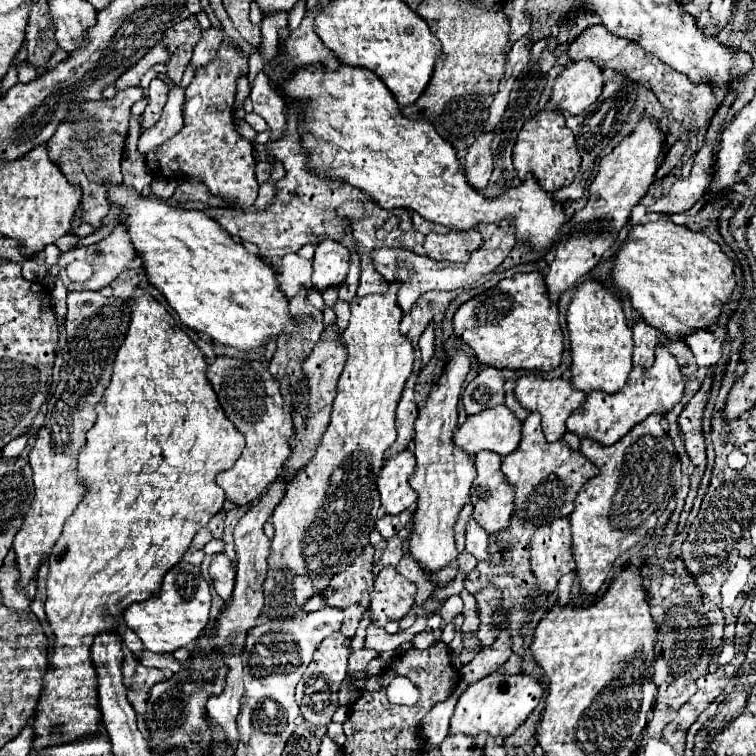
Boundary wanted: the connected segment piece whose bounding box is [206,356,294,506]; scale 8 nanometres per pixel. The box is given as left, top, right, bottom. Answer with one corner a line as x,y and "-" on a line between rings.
216,356
210,362
212,364
208,364
206,374
218,402
234,426
246,436
242,456
232,468
220,472
216,482
234,504
250,504
254,498
262,496
268,484
272,484
272,480
276,480
276,476
282,472
282,464
290,456
288,438
294,436
294,426
282,410
280,384
276,384
262,360
250,360
248,356

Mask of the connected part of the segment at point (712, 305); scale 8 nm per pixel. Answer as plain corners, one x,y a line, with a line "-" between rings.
668,218
628,228
628,236
614,256
612,280
614,286
630,298
632,306
642,314
642,318
652,328
662,330
670,340
686,338
692,332
708,330
712,324
716,324
724,312
724,304
730,300
736,288
734,262
720,250
720,246
706,234
694,232
686,226
676,226

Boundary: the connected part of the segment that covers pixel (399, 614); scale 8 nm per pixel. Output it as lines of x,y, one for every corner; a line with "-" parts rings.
386,566
374,580
370,594
370,616
372,622
384,626
390,620
402,620
416,598
416,584
404,578
394,566

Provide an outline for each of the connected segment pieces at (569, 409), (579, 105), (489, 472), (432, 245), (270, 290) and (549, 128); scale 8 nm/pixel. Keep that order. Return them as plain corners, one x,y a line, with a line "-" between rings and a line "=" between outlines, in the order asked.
530,374
530,376
518,378
514,392
516,392
518,402
526,410
542,414
542,428
544,428
544,436
546,436
548,442
556,442
556,440
560,440
564,436
568,416
586,400
586,394
582,390
576,390
570,380
566,380
566,378
548,380
548,378
542,378
538,374
=
578,60
566,66
564,72
556,78
552,102
556,102
558,110
582,114
598,100
598,96
602,94
602,86
602,68
592,60
=
478,452
474,464
478,472
470,492
474,518
488,534
496,534
510,524
514,510
514,492
500,472
500,456
494,452
=
478,230
470,232
448,232
448,234
428,234
424,240
424,250
428,258
440,262
466,262
470,254
480,248
482,236
=
104,182
104,186
108,190
108,202
122,208
120,222
128,228
134,250
144,262
148,282
162,292
170,308
188,328
206,334
216,344
228,344
238,350
252,350
266,344
276,334
296,330
296,322
288,314
288,300
278,288
274,268
270,268
262,258
250,254
242,244
236,244
234,238
212,218
204,216
204,212
168,206
164,200
142,196
124,184
=
542,110
532,116
520,130
514,144
514,168
520,180
526,180
528,174
536,178
536,182
546,190
554,192
562,186
572,184
574,176
580,170
580,152
576,148
576,140
572,130
566,126
562,112

